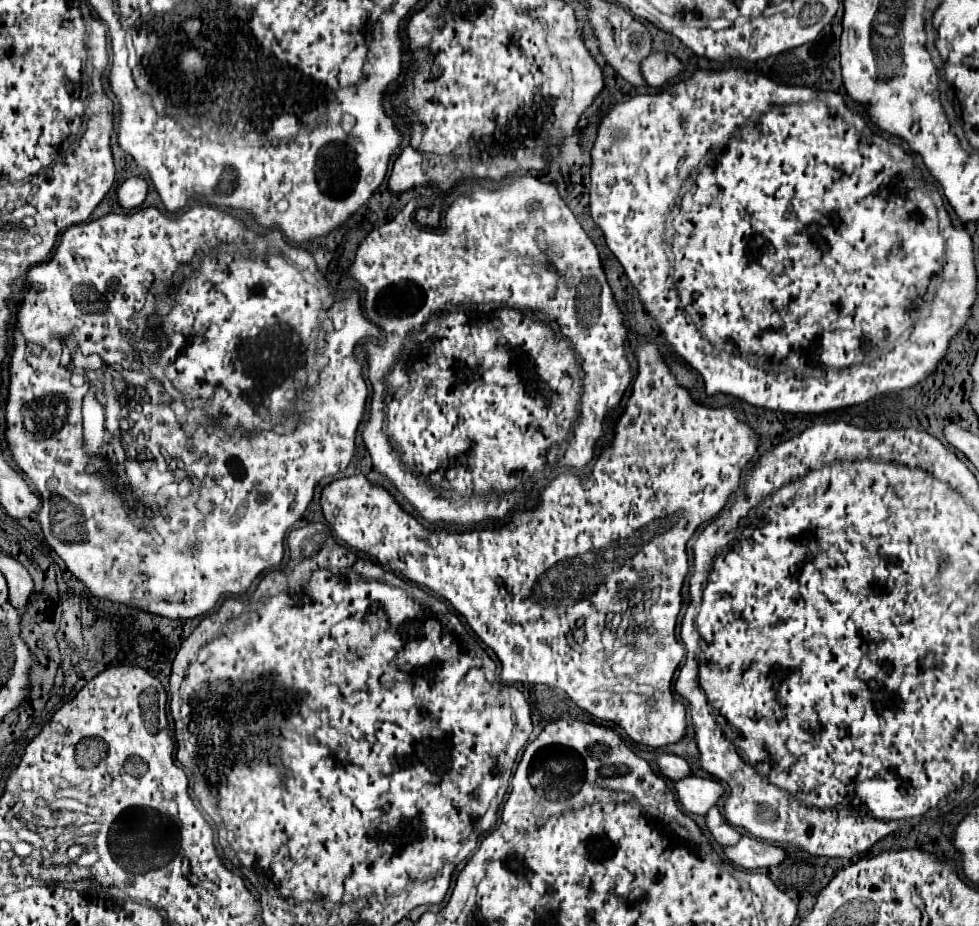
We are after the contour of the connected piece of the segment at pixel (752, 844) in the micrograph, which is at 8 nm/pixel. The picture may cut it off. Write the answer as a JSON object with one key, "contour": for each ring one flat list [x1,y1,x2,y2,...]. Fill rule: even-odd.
{"contour":[[743,836,735,846,725,846,723,852,731,862,735,862,737,866,741,866,745,870,779,866,787,858,785,848,767,844,767,842,751,838,751,836]]}

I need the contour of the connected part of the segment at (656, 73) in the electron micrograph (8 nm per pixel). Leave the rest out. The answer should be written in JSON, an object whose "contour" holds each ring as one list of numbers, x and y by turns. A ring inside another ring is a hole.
{"contour":[[653,52,649,58,643,60,641,72,651,88,661,88,683,72,683,64,673,54]]}

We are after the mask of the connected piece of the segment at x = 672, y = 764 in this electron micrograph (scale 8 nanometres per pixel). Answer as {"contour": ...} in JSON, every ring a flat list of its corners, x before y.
{"contour":[[657,754,657,764,663,776,671,778,673,782,677,782,679,778,685,778,691,774,691,768,687,764,687,760,675,756,675,754]]}

